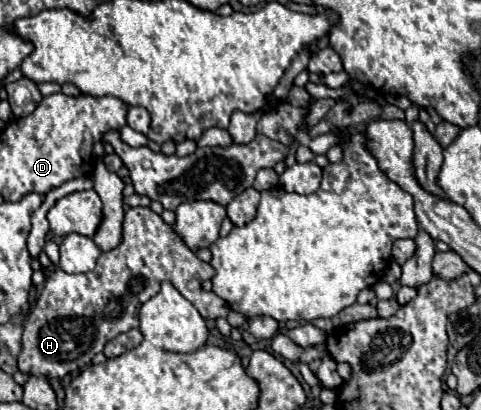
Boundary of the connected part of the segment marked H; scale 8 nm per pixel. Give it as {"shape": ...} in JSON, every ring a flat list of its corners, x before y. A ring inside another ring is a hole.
{"shape":[[132,207,124,217,122,243,102,253,94,271,68,275,56,267,56,271,46,277,36,307,24,323,18,369,28,375,58,379,86,369,108,341,140,325,136,319,138,307,158,293,162,281,170,281,202,317,226,317,230,311,228,303,216,297,216,293,202,289,202,283,212,279,214,273,212,265,200,261,160,215,150,207]]}

